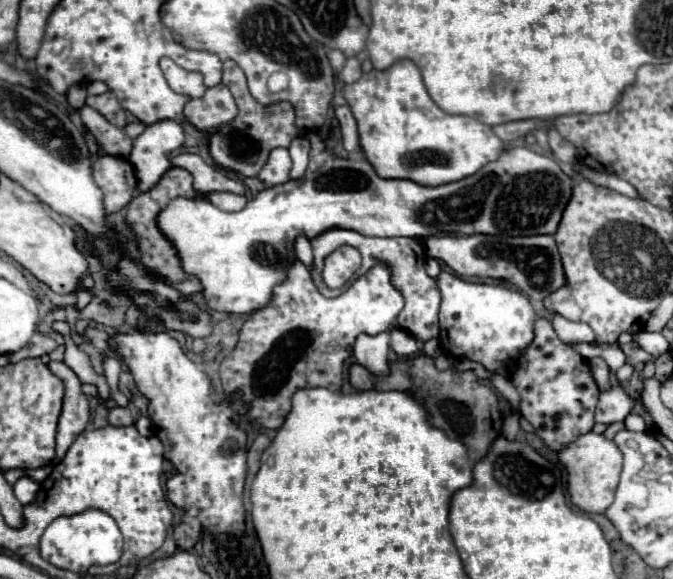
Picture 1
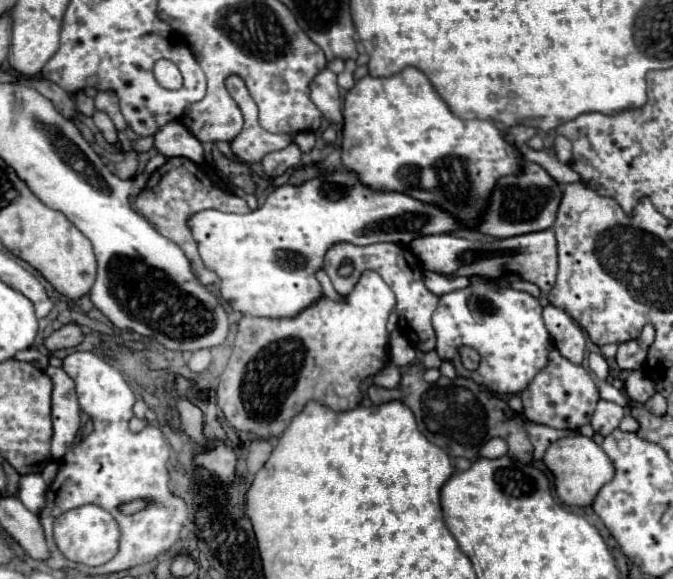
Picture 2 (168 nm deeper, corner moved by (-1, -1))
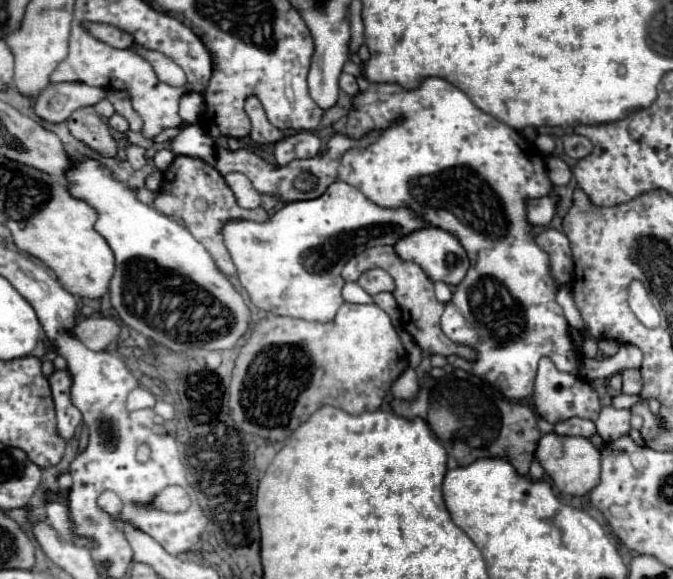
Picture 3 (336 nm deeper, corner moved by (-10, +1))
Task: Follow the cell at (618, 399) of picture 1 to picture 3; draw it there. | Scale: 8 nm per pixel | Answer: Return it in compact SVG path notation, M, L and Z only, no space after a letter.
M608 405L600 411L600 417L596 419L598 435L610 443L630 431L630 409L616 409L614 405Z

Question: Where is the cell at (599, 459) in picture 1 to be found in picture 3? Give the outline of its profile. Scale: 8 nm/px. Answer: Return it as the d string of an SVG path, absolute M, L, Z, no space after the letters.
M548 433L538 441L538 453L542 467L552 477L556 489L570 497L584 497L600 483L600 451L586 437L560 437L556 433Z

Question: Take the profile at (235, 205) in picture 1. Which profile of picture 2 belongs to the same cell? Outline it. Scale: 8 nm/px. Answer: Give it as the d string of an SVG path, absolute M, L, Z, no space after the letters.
M173 157L173 159L167 159L165 165L161 165L147 181L147 187L137 195L135 199L135 207L137 211L149 219L161 235L169 237L171 241L175 241L183 251L185 255L189 257L191 265L193 265L193 271L197 275L197 279L203 283L203 285L213 285L219 281L219 277L209 271L199 253L197 253L197 243L187 227L187 221L199 213L199 211L205 211L205 209L217 209L217 211L227 211L227 213L249 213L249 205L243 197L237 197L233 193L227 193L223 191L215 181L213 177L199 165L199 163L193 163L185 157Z

